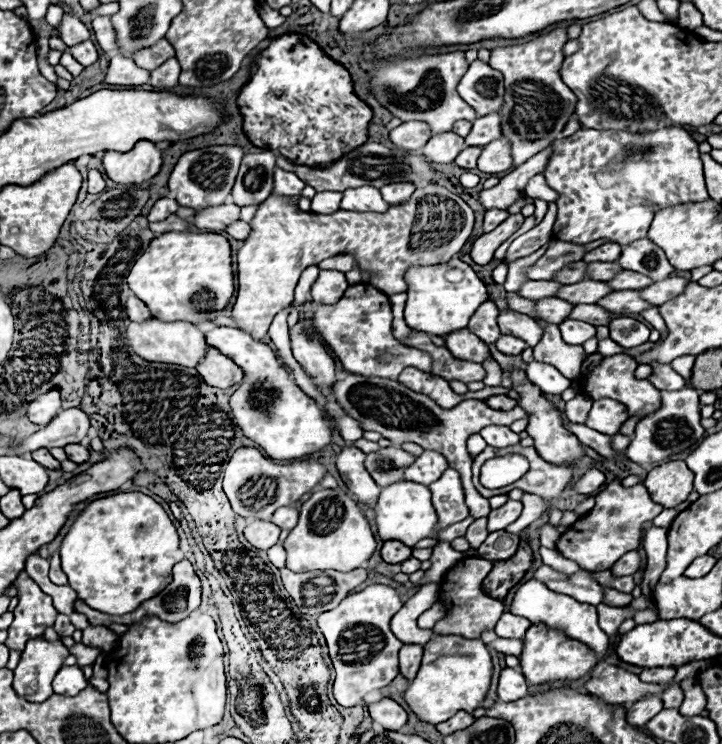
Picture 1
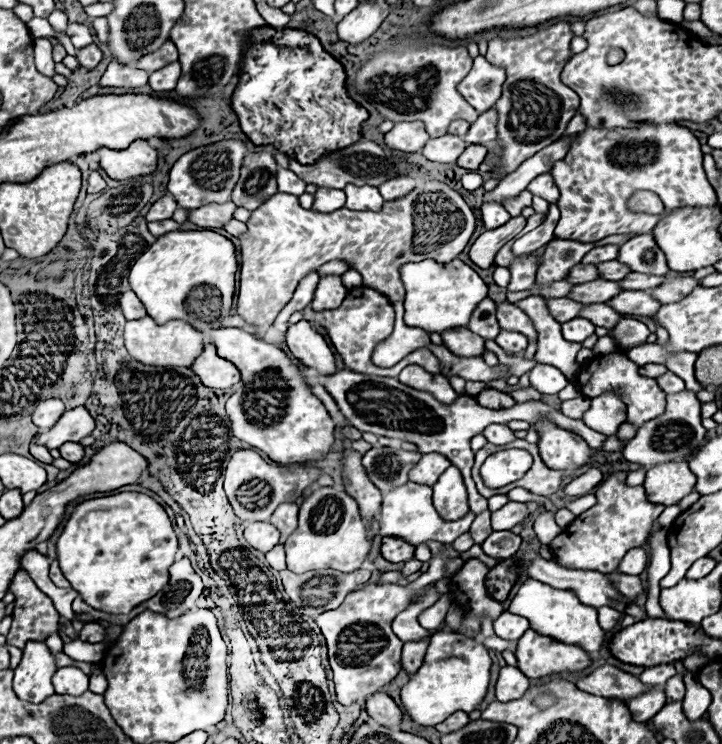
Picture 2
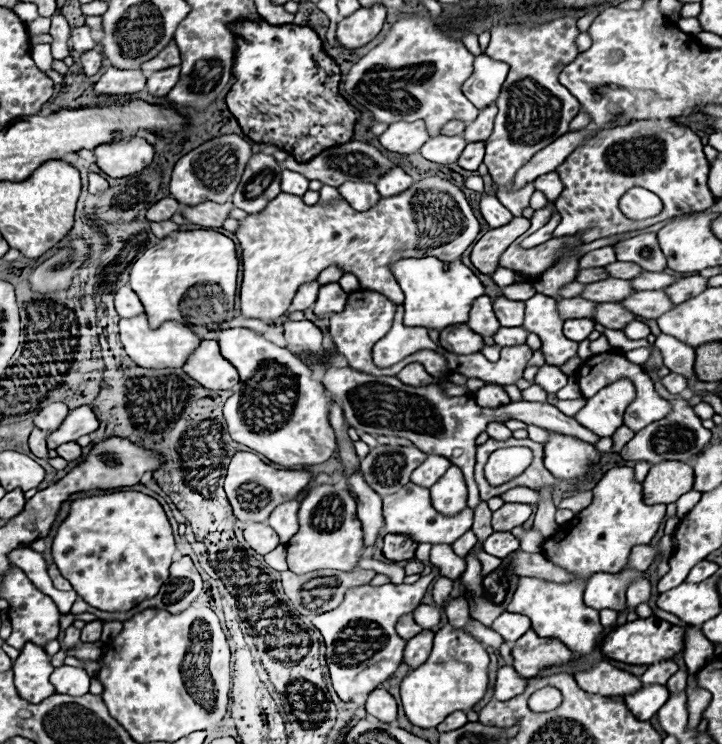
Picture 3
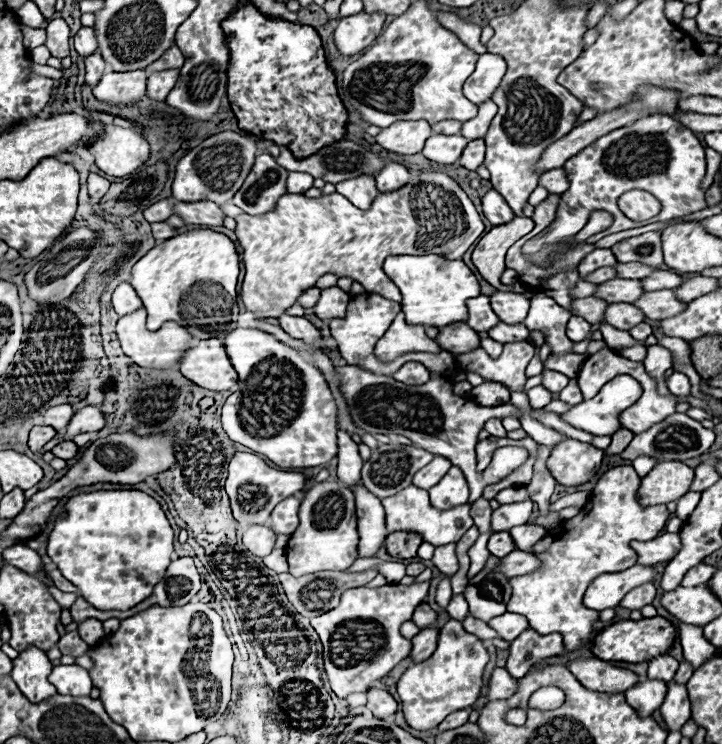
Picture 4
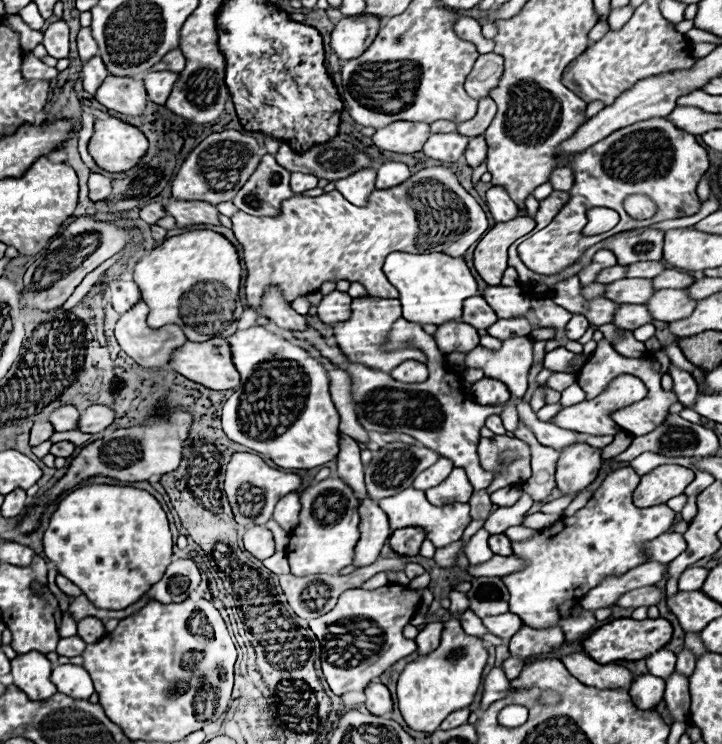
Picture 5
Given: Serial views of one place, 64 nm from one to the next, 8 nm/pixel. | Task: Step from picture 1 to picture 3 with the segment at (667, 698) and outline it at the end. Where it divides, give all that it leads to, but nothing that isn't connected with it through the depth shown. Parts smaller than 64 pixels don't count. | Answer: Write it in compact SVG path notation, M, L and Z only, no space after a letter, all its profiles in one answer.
M682 668L682 670L678 670L678 672L668 680L666 688L668 688L672 694L674 694L674 692L682 692L682 690L686 690L686 678L688 678L688 670Z

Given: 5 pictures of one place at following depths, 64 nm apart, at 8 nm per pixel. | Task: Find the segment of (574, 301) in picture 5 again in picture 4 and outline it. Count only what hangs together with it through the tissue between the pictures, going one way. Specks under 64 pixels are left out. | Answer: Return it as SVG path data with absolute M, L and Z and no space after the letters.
M570 270L570 272L560 272L560 274L554 274L550 278L550 282L546 282L546 290L542 290L546 296L554 298L558 304L562 304L564 308L568 308L574 298L570 298L570 292L574 288L574 284L578 282L578 272L576 270Z

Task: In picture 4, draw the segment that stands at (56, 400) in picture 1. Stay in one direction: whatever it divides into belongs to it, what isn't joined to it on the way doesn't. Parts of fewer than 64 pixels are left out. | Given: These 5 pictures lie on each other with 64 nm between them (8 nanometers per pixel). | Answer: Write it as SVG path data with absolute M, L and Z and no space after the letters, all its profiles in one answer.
M60 404L60 406L50 408L44 414L44 424L52 426L52 428L56 428L60 432L60 430L64 430L68 426L68 422L70 422L72 416L74 416L74 408L70 404Z

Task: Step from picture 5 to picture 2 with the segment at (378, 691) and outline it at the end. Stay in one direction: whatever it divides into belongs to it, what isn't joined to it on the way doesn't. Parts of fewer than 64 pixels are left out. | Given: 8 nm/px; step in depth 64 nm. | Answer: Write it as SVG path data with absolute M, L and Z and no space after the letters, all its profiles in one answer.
M376 692L368 702L366 702L366 712L382 726L388 728L398 728L402 722L402 712L398 704L384 692Z

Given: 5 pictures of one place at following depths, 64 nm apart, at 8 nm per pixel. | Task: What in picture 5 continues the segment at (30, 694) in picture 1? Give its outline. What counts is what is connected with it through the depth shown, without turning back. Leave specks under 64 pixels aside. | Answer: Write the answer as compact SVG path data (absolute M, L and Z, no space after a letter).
M42 652L18 654L12 660L14 684L28 694L30 700L46 700L56 694L56 686L50 682L52 664Z

